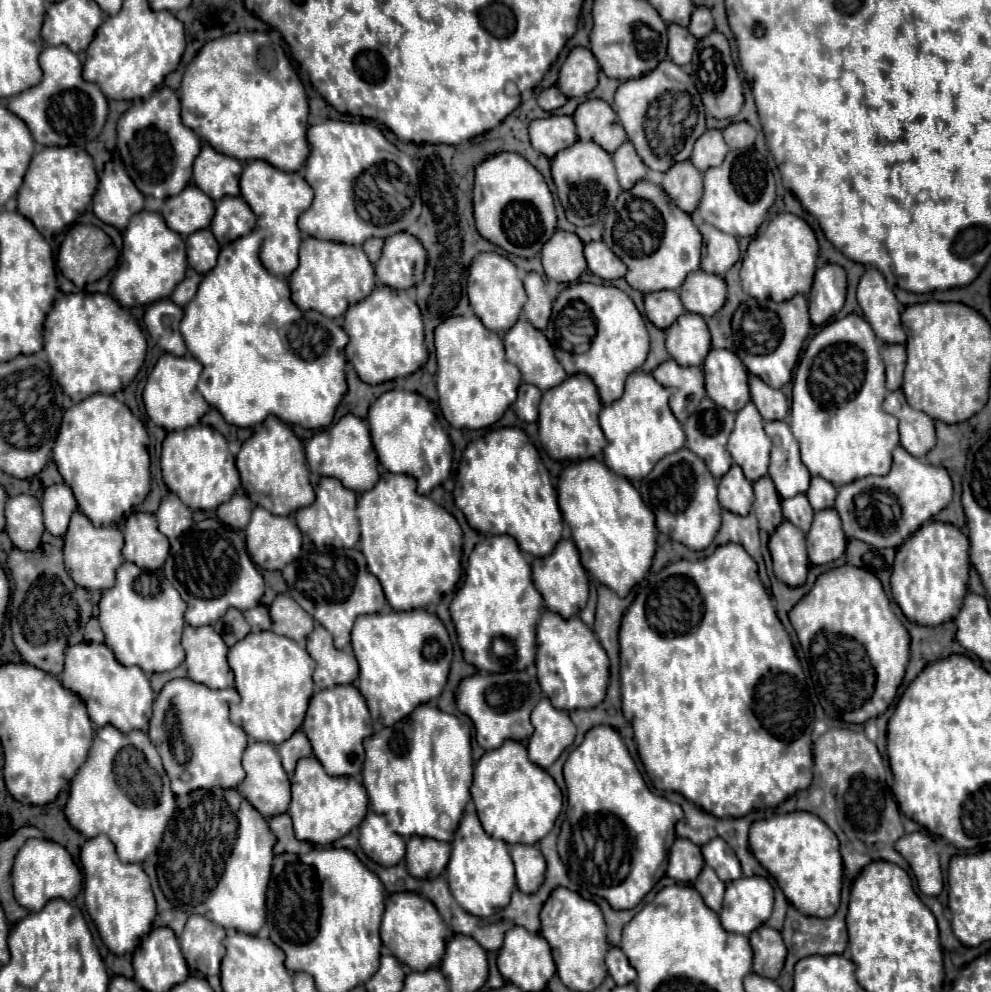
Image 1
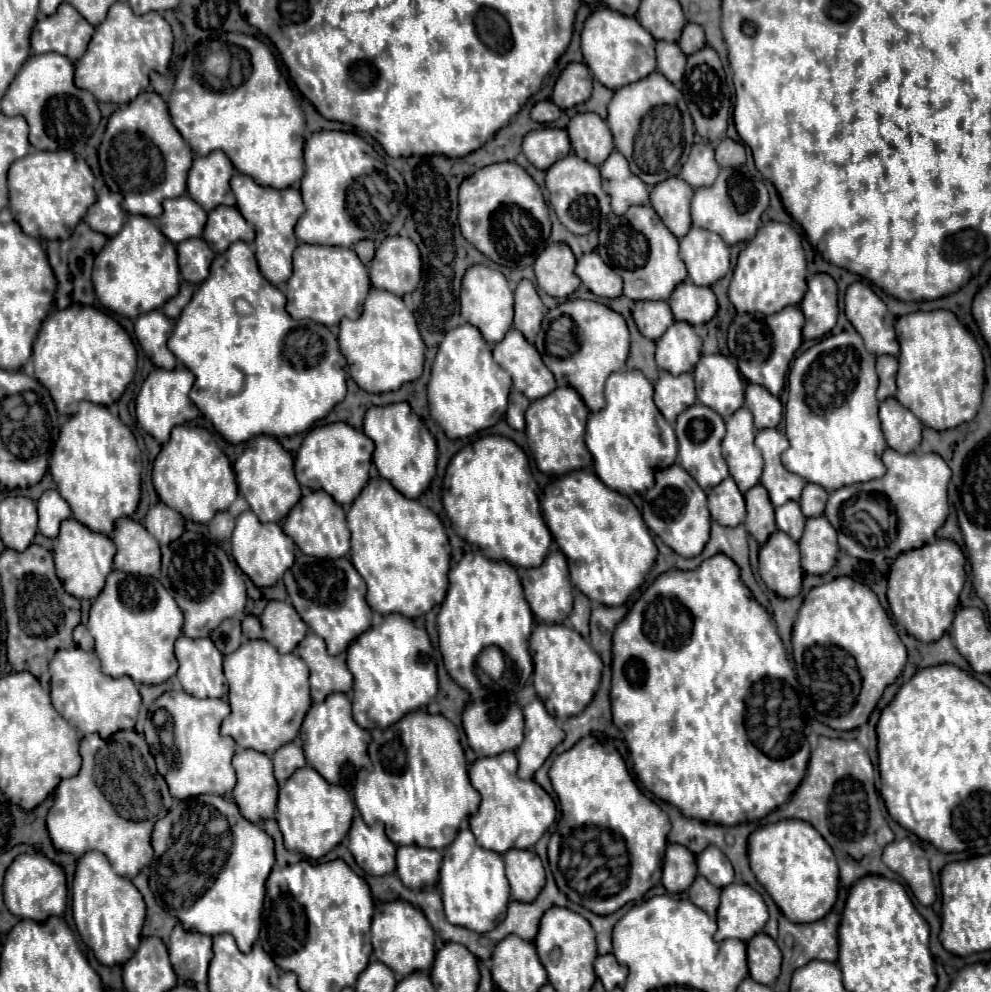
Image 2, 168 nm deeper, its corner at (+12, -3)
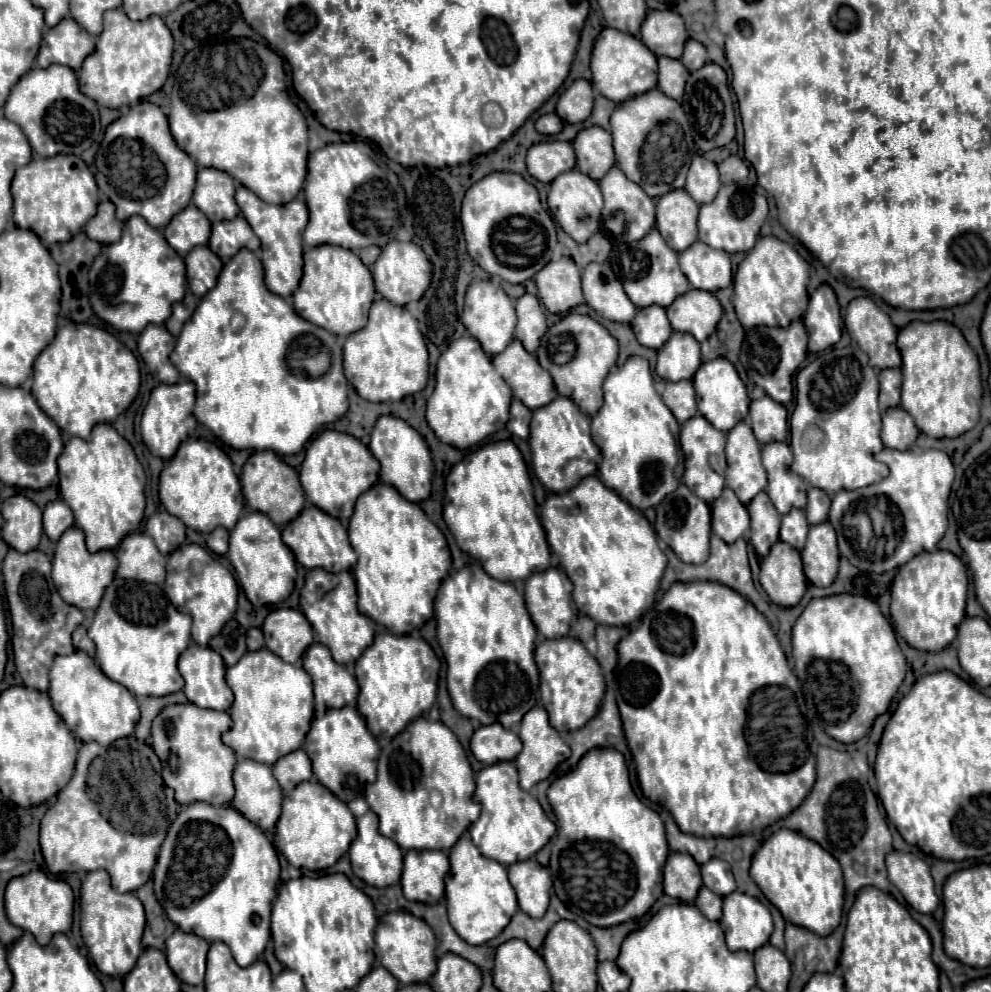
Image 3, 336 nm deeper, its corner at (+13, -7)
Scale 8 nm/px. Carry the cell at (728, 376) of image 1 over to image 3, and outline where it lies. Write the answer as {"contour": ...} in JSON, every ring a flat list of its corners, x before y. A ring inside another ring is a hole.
{"contour":[[715,358,711,362,705,362,699,366,695,378,695,396,697,396,697,408,699,412,721,432,729,432,737,422,741,422,747,416,749,408,749,396,743,380,739,378,735,366,725,358]]}

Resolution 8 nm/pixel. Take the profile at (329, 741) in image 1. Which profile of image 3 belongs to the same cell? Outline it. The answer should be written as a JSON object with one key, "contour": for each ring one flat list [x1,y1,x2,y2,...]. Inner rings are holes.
{"contour":[[353,706,327,710,325,716,313,718,301,748,307,750,307,756,311,758,315,778,343,802,363,796,365,784,375,780,379,746]]}

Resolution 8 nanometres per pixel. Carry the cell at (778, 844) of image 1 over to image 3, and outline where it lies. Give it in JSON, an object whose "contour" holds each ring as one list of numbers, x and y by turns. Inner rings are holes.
{"contour":[[781,828,755,852,749,872,765,898,779,908,787,922,817,932,819,936,827,936,837,928,843,910,841,866,817,842,803,838,795,830]]}

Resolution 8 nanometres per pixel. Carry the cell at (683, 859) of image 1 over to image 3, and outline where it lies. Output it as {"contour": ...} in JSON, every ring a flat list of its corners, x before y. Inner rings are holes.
{"contour":[[671,852,663,870,665,894,683,902,693,902,701,888,699,864,689,854]]}

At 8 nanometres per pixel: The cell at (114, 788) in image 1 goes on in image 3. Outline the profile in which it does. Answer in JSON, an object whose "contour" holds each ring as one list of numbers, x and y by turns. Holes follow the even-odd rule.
{"contour":[[133,736,107,748,87,742,81,746,71,782,41,820,45,864,53,874,105,868,115,890,133,892,149,880,157,850,177,810,179,804,163,784,161,764,151,746]]}

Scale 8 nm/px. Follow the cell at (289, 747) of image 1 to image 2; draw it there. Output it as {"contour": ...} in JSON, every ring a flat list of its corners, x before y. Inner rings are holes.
{"contour":[[294,740,288,746,282,746,272,756,272,762,274,762,274,774,276,774,278,784,284,784,298,768,306,766,306,756,302,752,302,744,298,740]]}

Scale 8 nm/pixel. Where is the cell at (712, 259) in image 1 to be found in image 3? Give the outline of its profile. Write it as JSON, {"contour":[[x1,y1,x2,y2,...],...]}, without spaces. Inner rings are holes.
{"contour":[[693,242,679,254,679,266,697,290,717,292,731,284,731,262,725,250,711,250,705,242]]}

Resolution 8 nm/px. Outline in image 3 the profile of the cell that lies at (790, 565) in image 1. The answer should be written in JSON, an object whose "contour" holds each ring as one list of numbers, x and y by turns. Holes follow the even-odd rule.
{"contour":[[775,542,761,562,759,582,771,602,785,608,797,606,807,588,799,550,787,542]]}

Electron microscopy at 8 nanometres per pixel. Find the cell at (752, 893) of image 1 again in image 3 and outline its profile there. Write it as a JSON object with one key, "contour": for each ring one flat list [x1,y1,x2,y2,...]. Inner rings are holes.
{"contour":[[737,890,723,898,723,918,719,924,723,926,727,948,733,952,755,952,759,946,767,944,773,932,771,912,757,898]]}

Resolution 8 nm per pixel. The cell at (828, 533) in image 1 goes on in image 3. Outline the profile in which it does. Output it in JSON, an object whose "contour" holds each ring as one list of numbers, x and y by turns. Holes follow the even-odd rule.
{"contour":[[829,522,811,526,807,534,807,544,801,550,803,570,811,584,831,586,839,568,839,550,835,530]]}

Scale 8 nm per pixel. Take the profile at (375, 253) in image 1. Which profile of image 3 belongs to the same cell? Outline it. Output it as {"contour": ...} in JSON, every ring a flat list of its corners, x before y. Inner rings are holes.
{"contour":[[367,246,367,248,363,248,361,252,359,252,359,258,361,258,361,262,365,264,365,266,373,266,375,264,375,260,379,258,379,248,377,246]]}

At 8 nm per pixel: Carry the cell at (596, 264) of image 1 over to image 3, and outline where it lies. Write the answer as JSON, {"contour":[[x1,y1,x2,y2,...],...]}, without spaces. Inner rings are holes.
{"contour":[[597,262,587,264,587,268,581,274,581,282,583,282,585,302,595,312,605,316,607,320,623,324,631,322,637,308,623,292,623,286,613,274,609,264,597,264]]}

